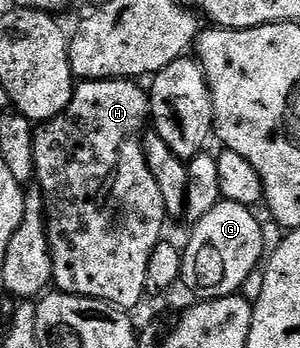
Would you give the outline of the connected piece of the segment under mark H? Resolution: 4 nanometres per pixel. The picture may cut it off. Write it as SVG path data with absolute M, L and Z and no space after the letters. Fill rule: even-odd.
M132 79L80 81L69 105L34 132L35 180L44 188L47 235L53 257L55 288L75 297L93 297L129 311L146 294L150 251L165 236L162 191L150 175L142 134L150 117L150 97Z

